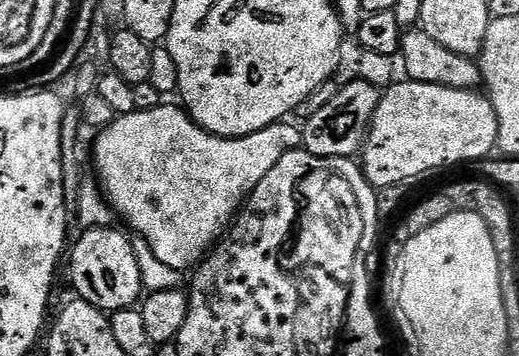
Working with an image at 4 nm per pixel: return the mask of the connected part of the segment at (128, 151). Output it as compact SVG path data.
M161 105L145 111L134 110L113 119L110 126L97 134L100 136L96 144L91 145L90 152L94 171L96 167L96 175L100 178L99 190L111 210L128 222L129 232L145 239L158 261L184 273L195 268L227 232L258 181L262 181L262 177L266 177L266 173L270 173L270 169L282 161L286 152L303 148L304 132L295 122L281 121L270 124L258 133L225 139L197 125L183 106L175 106Z

